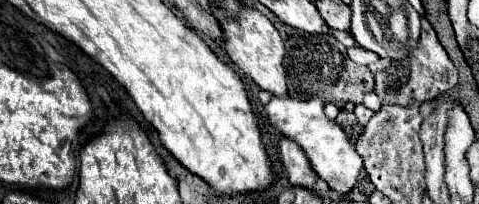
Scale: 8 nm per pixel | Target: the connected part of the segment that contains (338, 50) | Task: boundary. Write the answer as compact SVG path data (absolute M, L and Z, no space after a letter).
M278 18L272 22L276 30L280 32L284 46L286 46L286 58L284 68L288 74L288 90L292 98L308 100L308 98L320 98L324 104L334 104L340 110L346 102L360 104L362 96L374 88L374 76L366 66L354 64L346 48L330 34L306 34L300 30L294 30L292 26L286 26Z

